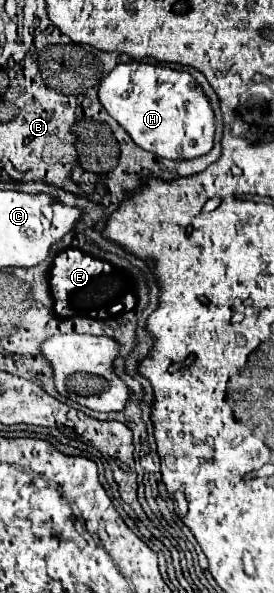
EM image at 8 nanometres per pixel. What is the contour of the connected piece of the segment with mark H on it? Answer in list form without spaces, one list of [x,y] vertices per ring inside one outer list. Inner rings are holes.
[[[117,64],[99,86],[99,102],[133,138],[133,142],[169,160],[191,160],[213,148],[215,118],[209,100],[191,74],[159,64]]]

